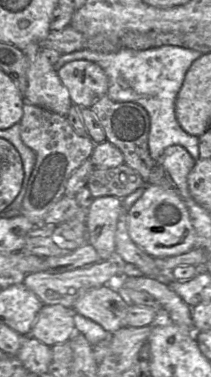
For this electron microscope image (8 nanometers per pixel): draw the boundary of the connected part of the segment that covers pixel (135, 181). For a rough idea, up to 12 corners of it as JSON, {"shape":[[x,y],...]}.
{"shape":[[124,163],[94,169],[86,186],[94,199],[124,199],[144,183]]}

